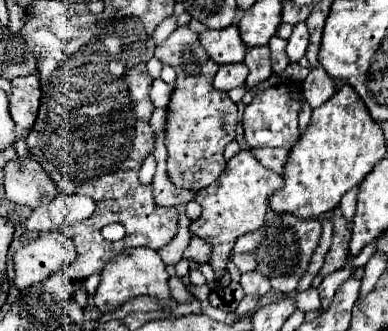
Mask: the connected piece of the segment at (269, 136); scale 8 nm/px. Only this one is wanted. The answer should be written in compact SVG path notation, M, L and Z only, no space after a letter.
M281 84L281 86L267 88L261 94L255 94L253 102L243 112L245 142L249 144L249 148L263 148L263 146L291 148L301 136L299 126L297 126L297 116L301 110L301 96L303 92L297 84L291 84L291 86Z

